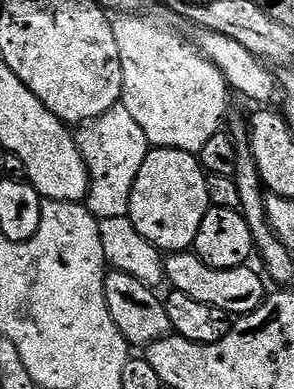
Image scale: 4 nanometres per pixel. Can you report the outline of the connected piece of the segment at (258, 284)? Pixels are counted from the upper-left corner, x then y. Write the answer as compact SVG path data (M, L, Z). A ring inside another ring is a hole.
M173 253L164 260L164 278L172 290L187 293L187 297L194 301L215 305L215 309L223 309L229 315L240 317L259 309L259 305L267 298L266 280L262 272L252 271L251 268L246 265L235 269L211 269L211 265L204 263L198 255Z

